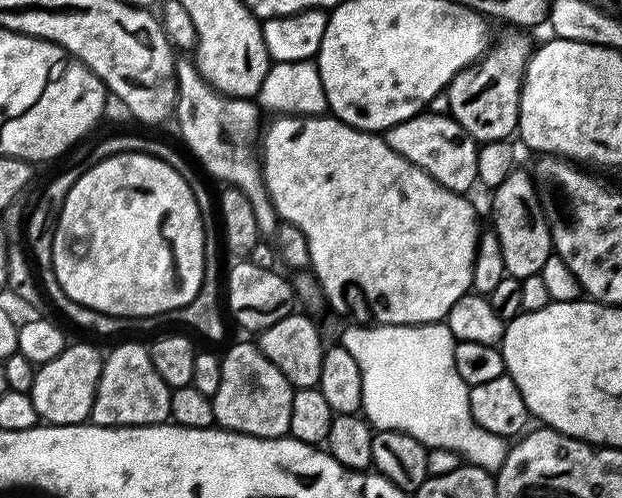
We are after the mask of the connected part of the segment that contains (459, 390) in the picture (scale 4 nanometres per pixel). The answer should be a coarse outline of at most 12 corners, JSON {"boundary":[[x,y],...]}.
{"boundary":[[444,321],[349,326],[374,431],[495,472]]}

